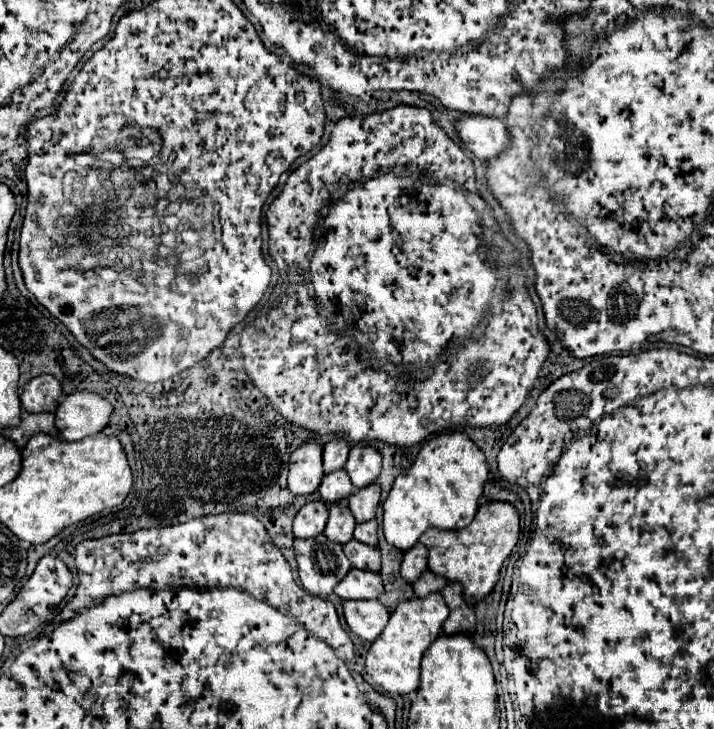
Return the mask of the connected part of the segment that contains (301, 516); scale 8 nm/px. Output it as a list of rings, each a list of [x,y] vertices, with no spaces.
[[[311,500],[307,502],[293,520],[293,534],[297,538],[309,538],[317,536],[325,530],[327,520],[327,506],[323,500]]]

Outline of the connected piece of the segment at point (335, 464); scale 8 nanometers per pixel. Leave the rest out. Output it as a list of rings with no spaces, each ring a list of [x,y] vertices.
[[[335,438],[325,444],[323,448],[323,470],[333,472],[345,466],[347,454],[349,454],[349,442],[345,438]]]

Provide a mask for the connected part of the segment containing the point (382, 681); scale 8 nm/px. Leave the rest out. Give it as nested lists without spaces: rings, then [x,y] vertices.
[[[433,592],[423,598],[413,596],[411,600],[397,604],[397,608],[389,616],[387,626],[373,640],[365,660],[365,670],[373,678],[381,694],[389,698],[399,698],[399,696],[411,696],[417,692],[421,656],[429,648],[429,644],[439,636],[447,616],[449,616],[449,608],[441,592]]]

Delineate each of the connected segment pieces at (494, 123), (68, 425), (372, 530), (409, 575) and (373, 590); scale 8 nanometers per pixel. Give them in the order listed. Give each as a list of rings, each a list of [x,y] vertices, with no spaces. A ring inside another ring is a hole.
[[[461,114],[455,120],[455,132],[479,160],[497,156],[511,142],[505,122],[483,114]]]
[[[75,392],[61,400],[55,412],[55,426],[65,440],[83,440],[101,432],[113,412],[111,402],[91,392]]]
[[[367,520],[355,526],[355,538],[363,544],[377,544],[377,520]]]
[[[417,542],[413,548],[409,548],[403,556],[403,564],[401,564],[401,576],[407,582],[413,582],[423,570],[427,568],[427,548]]]
[[[351,568],[347,576],[333,590],[343,600],[369,600],[383,594],[383,582],[379,572]]]

